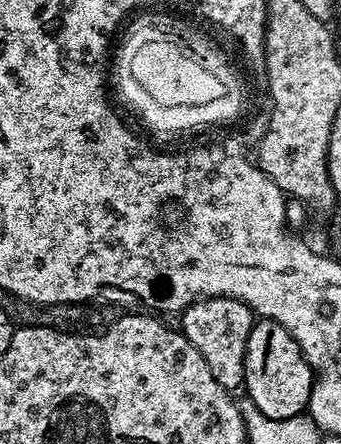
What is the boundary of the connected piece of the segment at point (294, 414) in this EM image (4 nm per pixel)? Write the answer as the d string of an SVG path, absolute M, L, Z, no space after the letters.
M255 321L246 345L245 397L272 420L297 418L309 407L314 372L302 354L300 344L278 322Z

